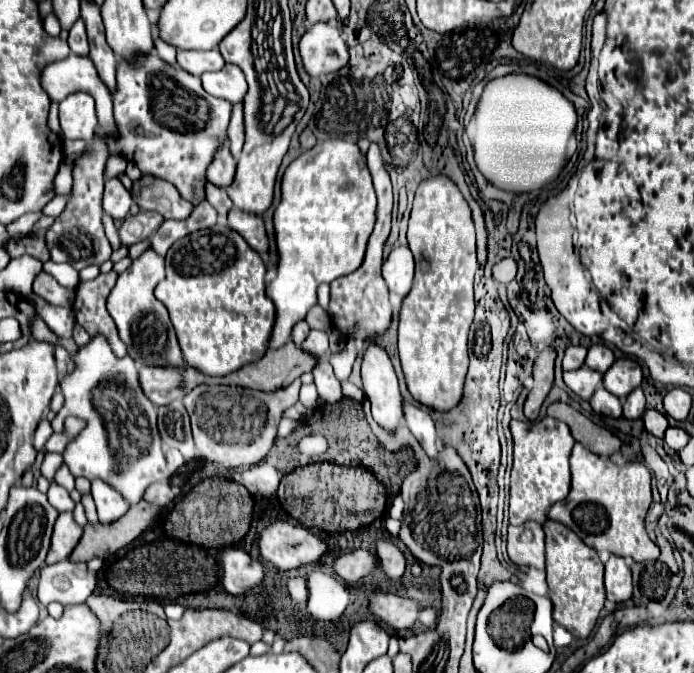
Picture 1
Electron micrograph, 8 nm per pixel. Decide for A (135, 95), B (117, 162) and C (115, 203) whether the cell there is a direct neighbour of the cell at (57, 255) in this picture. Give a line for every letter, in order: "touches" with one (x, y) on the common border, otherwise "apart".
A: touches (104, 144)
B: touches (104, 168)
C: touches (102, 196)

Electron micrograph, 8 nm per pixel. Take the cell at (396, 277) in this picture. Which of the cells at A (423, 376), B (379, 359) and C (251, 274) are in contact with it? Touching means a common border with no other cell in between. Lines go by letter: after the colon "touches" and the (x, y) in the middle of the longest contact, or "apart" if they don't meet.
A: touches (413, 273)
B: apart
C: apart

